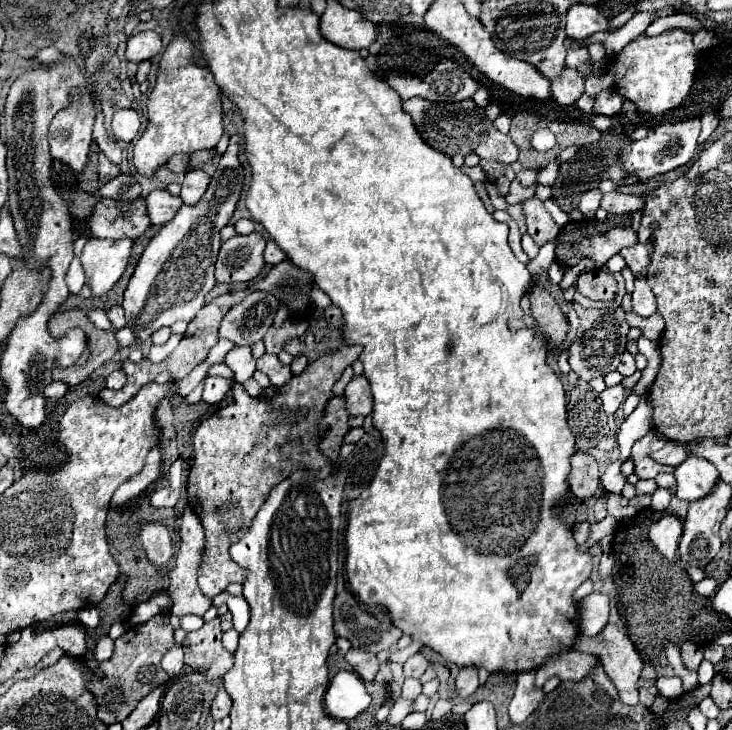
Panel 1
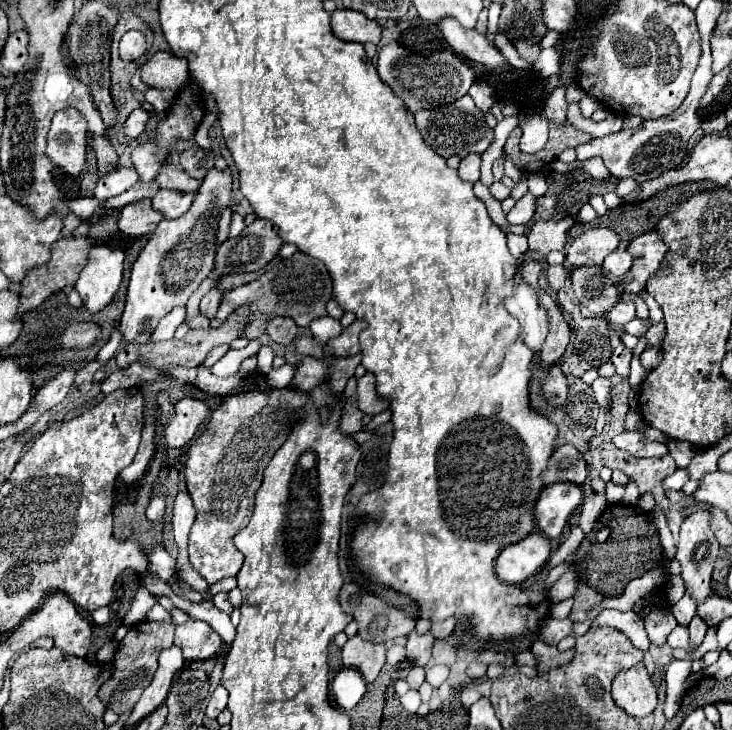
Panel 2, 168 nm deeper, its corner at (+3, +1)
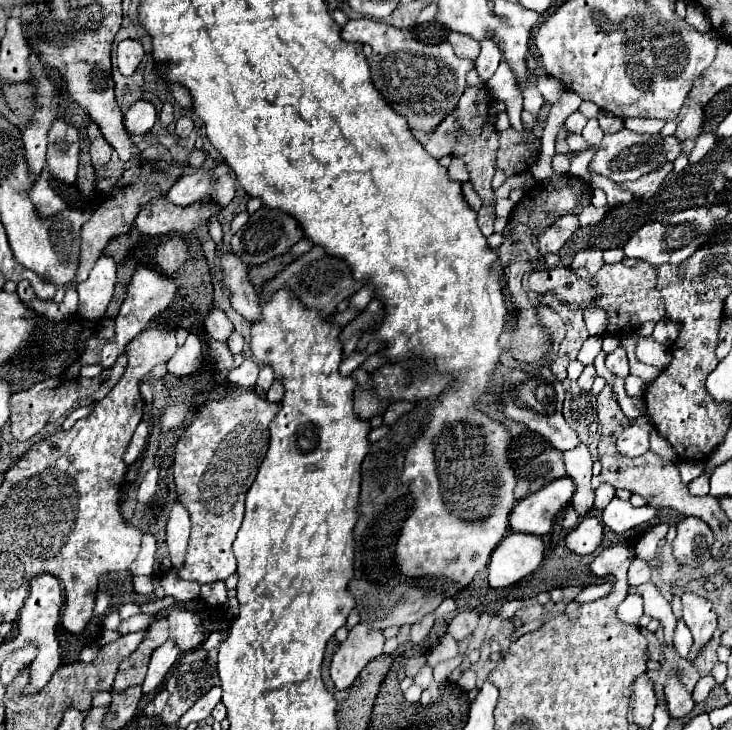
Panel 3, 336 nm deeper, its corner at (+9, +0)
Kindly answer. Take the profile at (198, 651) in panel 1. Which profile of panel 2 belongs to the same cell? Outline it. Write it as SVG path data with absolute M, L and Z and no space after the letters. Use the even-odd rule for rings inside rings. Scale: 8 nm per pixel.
M194 618L176 626L174 644L182 648L186 660L212 658L222 648L222 640L216 634L216 630L210 624Z

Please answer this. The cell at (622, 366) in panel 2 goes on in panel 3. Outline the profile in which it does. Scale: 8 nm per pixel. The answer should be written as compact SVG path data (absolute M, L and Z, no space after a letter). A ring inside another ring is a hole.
M618 347L616 351L612 351L612 353L606 357L606 367L608 367L616 377L626 379L626 377L628 377L628 359L626 359L626 351L624 351L622 347Z

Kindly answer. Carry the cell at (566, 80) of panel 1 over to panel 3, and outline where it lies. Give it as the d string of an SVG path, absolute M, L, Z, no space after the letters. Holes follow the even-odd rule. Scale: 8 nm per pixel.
M576 111L576 113L572 113L572 115L566 119L566 123L564 123L564 125L566 125L566 129L568 129L570 133L582 133L582 129L584 129L586 121L588 121L588 119L586 119L582 113L578 113L578 111Z

